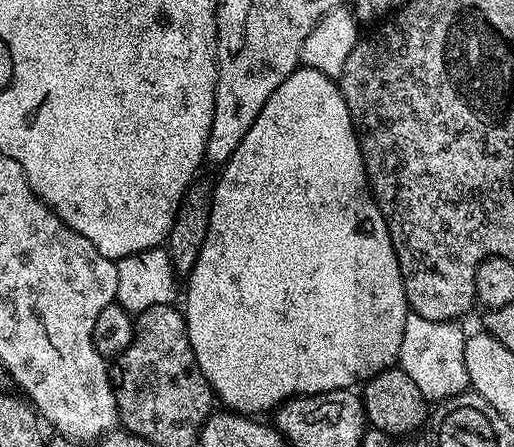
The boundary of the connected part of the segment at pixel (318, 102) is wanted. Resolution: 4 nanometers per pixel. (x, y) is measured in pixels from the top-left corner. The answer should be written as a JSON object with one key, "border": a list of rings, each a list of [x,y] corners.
{"border":[[[303,65],[296,68],[294,73],[290,73],[290,77],[286,77],[286,81],[282,81],[282,85],[278,85],[278,89],[274,89],[274,93],[270,93],[270,101],[266,101],[266,105],[262,105],[262,109],[258,113],[258,117],[254,121],[254,125],[250,125],[250,129],[246,133],[246,137],[242,137],[242,141],[238,145],[238,149],[234,149],[234,153],[228,158],[228,162],[223,164],[220,180],[215,180],[214,190],[212,192],[212,208],[210,209],[210,229],[206,233],[206,241],[202,245],[202,253],[198,253],[198,261],[192,267],[191,275],[187,276],[188,283],[188,304],[182,307],[184,322],[188,325],[188,340],[194,349],[194,357],[198,361],[198,365],[202,369],[202,373],[206,377],[206,381],[214,392],[215,398],[220,399],[225,408],[236,412],[238,415],[246,415],[249,417],[263,416],[263,411],[271,412],[273,409],[285,403],[287,399],[294,399],[298,395],[327,395],[330,391],[347,391],[355,388],[357,385],[363,385],[369,379],[373,379],[379,371],[386,371],[399,360],[400,346],[402,345],[403,329],[406,325],[406,319],[410,312],[408,306],[408,298],[404,295],[404,278],[400,272],[398,265],[398,257],[396,250],[392,244],[392,238],[388,232],[386,221],[382,217],[382,213],[376,204],[376,198],[372,196],[372,188],[368,185],[368,174],[364,168],[362,161],[362,153],[360,152],[360,142],[356,136],[356,127],[352,123],[350,117],[350,109],[346,109],[346,101],[340,92],[339,82],[333,76],[322,73],[313,67],[305,67]]]}

